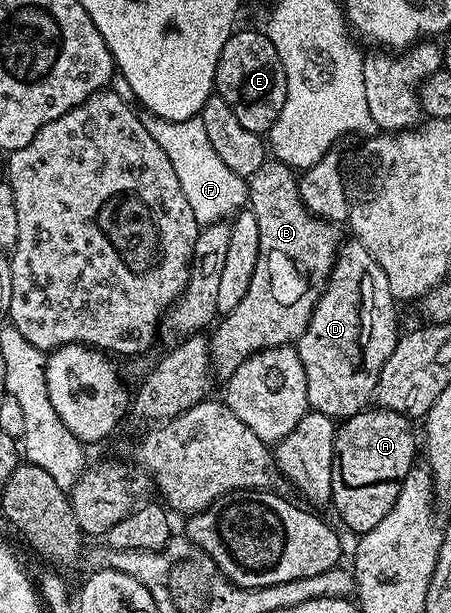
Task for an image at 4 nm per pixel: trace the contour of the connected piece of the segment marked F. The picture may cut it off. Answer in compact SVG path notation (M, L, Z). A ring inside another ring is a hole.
M146 113L142 115L142 124L148 133L152 133L152 137L156 137L160 149L168 153L168 161L172 161L172 169L176 169L180 189L184 189L184 197L188 197L188 206L192 208L192 213L196 213L199 225L229 220L247 206L247 180L232 173L232 169L220 161L216 149L212 149L212 141L208 141L208 132L204 130L202 118L168 121Z

